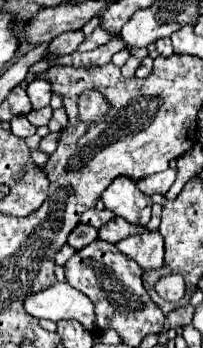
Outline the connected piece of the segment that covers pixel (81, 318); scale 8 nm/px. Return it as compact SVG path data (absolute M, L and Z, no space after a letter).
M56 282L48 290L30 294L24 300L24 310L28 310L28 314L34 318L46 318L50 322L58 322L64 318L76 318L90 332L96 330L92 326L92 320L94 320L92 302L84 298L84 294L80 294L78 290L70 288L68 284Z

